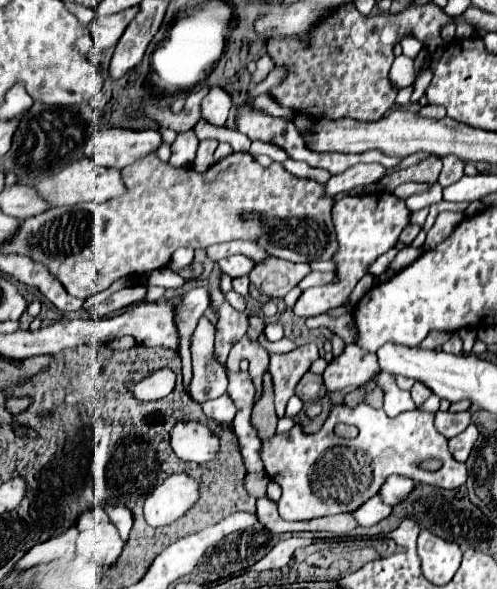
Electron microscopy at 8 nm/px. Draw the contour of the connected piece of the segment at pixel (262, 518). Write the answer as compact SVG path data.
M263 496L263 498L257 500L257 516L259 516L259 522L267 530L277 532L277 534L313 530L313 520L309 520L309 522L287 522L287 520L283 520L279 516L279 512L277 512L277 504L273 500L269 500L267 496Z

